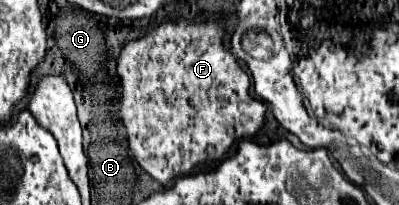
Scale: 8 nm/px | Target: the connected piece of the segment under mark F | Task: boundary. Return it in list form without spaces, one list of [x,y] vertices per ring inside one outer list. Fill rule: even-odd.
[[[162,23],[142,41],[128,43],[120,53],[120,115],[128,129],[130,149],[142,169],[162,185],[188,173],[194,165],[222,159],[236,141],[254,135],[264,121],[266,105],[248,95],[248,75],[222,47],[222,35],[224,29],[218,23]],[[182,95],[188,97],[180,101]],[[208,97],[212,101],[204,103]]]

